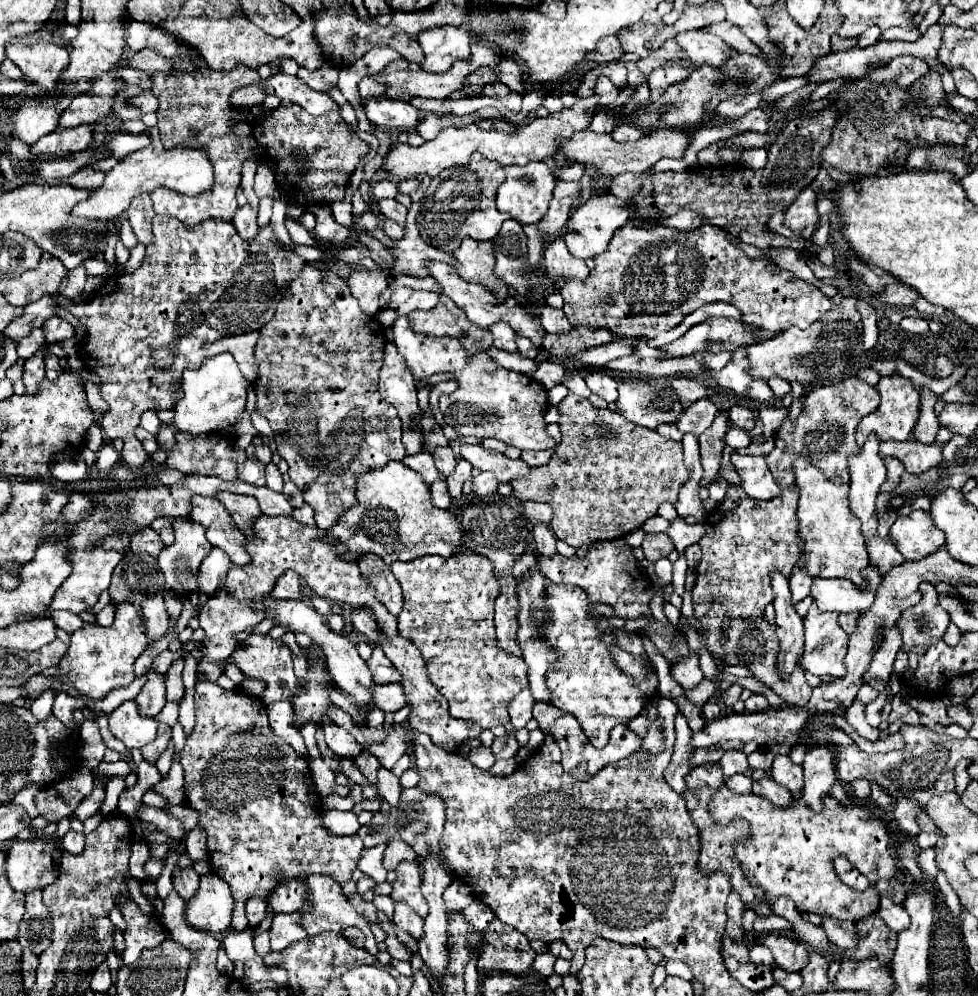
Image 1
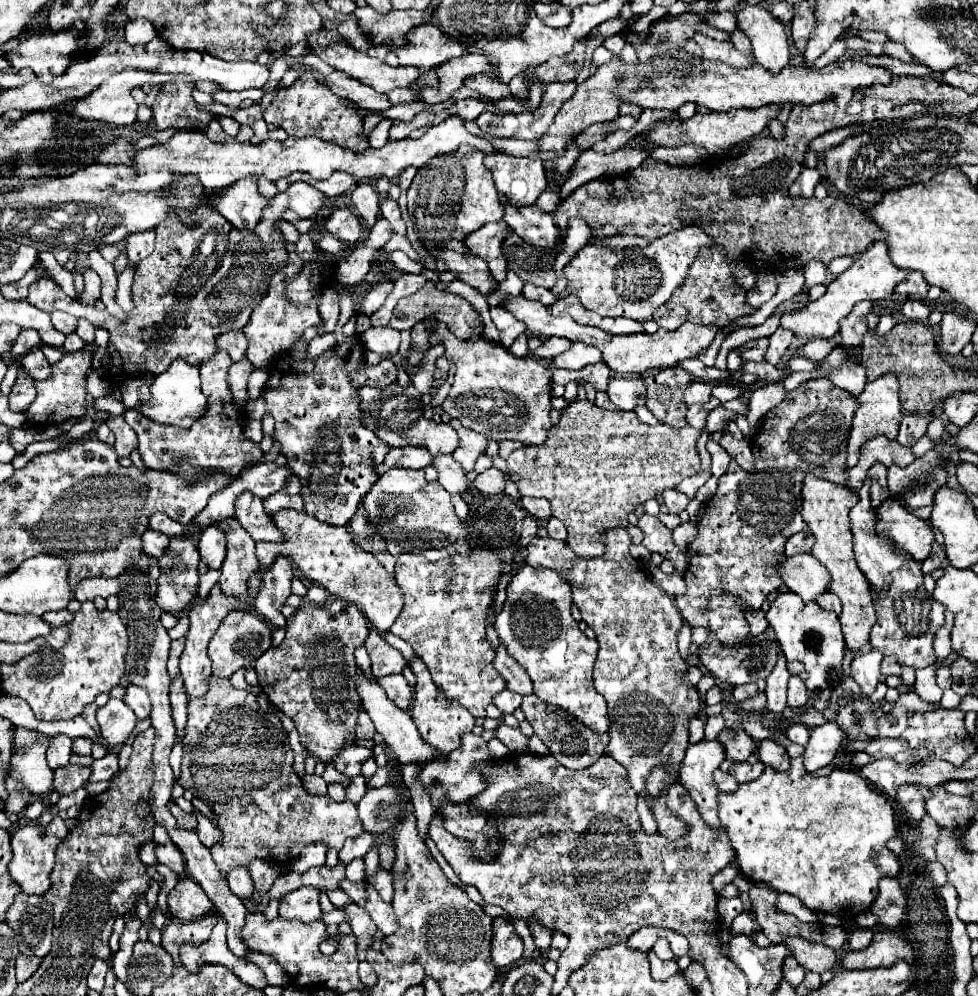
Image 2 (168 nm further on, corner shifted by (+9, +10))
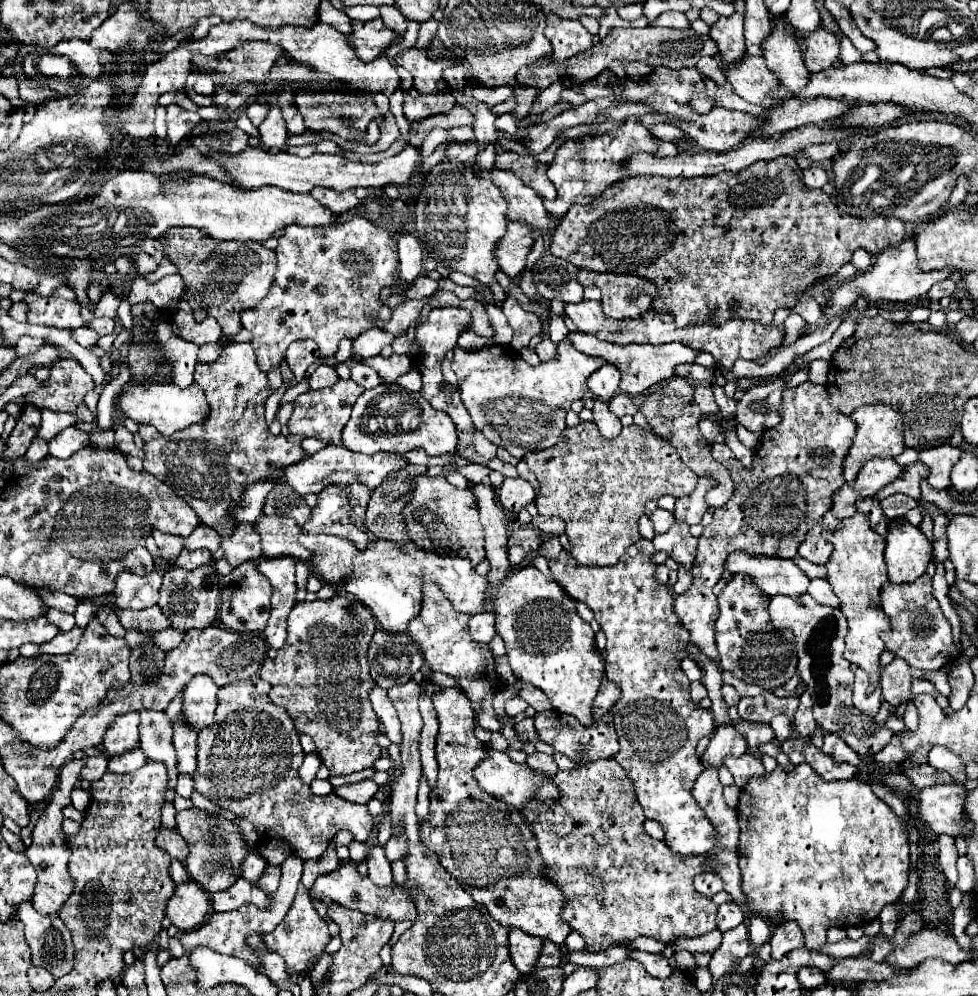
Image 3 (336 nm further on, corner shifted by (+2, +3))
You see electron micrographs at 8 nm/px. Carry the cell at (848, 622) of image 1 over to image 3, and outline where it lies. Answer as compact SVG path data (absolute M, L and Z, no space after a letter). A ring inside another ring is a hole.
M814 578L814 580L810 582L808 594L810 594L812 598L816 598L818 602L822 602L822 604L830 604L830 606L836 606L836 608L838 608L838 598L834 596L834 592L832 592L828 580Z

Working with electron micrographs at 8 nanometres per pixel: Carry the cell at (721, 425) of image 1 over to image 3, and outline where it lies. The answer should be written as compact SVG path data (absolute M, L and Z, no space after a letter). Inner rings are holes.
M698 478L698 486L696 486L696 490L694 490L688 498L682 496L682 498L676 500L676 508L674 508L676 518L682 520L682 522L688 524L688 526L692 526L692 524L700 524L700 520L702 520L702 516L706 514L706 508L708 508L704 496L706 496L706 492L708 492L710 488L714 488L714 486L716 486L714 480Z

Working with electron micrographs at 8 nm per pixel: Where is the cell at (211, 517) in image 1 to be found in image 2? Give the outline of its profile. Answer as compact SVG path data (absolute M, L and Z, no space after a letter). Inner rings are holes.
M233 517L217 521L215 527L221 529L227 539L227 555L221 567L219 585L223 587L223 593L237 595L243 599L247 591L247 577L255 571L257 565L255 541Z

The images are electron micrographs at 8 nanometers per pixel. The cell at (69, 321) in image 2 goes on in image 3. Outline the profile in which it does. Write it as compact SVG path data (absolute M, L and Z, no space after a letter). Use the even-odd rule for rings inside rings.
M76 328L76 330L72 330L72 336L84 348L94 348L100 338L92 328Z

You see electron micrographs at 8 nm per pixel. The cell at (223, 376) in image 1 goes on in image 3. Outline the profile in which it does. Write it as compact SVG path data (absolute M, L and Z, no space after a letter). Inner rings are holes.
M194 382L190 388L180 390L174 384L138 384L124 388L118 398L116 406L122 410L126 418L132 418L136 424L150 424L160 434L170 436L178 430L184 430L196 422L202 422L208 416L208 402L204 398L202 388Z

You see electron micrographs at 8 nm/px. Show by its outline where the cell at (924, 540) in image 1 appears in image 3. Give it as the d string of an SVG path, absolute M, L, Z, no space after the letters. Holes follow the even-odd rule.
M894 520L886 536L884 560L892 584L914 582L926 572L932 556L932 542L908 520Z

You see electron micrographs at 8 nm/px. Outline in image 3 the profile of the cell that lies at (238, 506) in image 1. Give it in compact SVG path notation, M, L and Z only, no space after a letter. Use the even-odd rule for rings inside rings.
M260 516L260 520L254 524L256 532L260 532L260 540L262 540L262 548L264 548L264 556L266 558L276 558L276 556L292 556L298 560L310 560L314 556L314 552L306 550L300 542L298 536L302 534L302 528L286 516Z

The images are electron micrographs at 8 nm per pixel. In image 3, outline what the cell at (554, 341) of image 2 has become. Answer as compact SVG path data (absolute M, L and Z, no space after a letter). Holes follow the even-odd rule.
M544 338L544 340L542 340L534 350L536 350L536 354L540 356L540 360L542 360L542 362L550 360L552 356L556 356L556 346L554 346L548 338Z

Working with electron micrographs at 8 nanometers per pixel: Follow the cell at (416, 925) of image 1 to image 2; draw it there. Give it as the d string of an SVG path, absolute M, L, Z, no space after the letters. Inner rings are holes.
M379 869L379 873L375 877L369 877L367 881L377 889L377 893L381 895L381 899L385 903L389 903L389 905L393 903L393 875L391 873Z

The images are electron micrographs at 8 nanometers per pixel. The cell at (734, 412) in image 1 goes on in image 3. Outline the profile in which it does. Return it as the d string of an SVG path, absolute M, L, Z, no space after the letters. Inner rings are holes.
M702 418L698 426L700 426L700 432L702 432L702 436L706 438L708 444L724 442L724 436L722 436L722 432L718 432L718 424L716 424L716 422L712 422L712 420L708 420L708 418Z

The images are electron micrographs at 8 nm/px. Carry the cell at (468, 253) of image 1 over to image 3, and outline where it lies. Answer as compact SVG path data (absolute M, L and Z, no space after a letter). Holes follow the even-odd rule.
M508 222L506 236L498 244L498 264L508 278L516 278L526 268L526 258L534 244L534 230L522 222Z

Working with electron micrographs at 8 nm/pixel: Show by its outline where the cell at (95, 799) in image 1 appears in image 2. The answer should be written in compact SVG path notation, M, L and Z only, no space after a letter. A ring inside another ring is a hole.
M107 753L103 759L95 759L91 765L91 777L87 783L99 783L103 779L111 779L117 771L117 755Z

